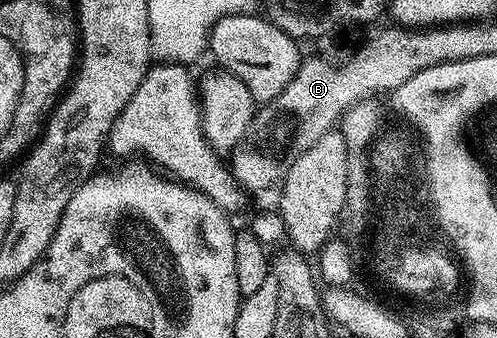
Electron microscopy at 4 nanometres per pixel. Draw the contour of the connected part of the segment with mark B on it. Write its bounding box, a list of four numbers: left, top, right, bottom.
[230,23,452,186]

